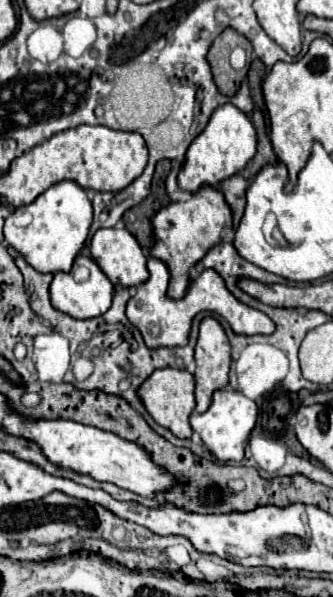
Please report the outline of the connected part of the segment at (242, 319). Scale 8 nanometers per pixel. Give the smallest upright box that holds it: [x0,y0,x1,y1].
[126,258,276,348]

